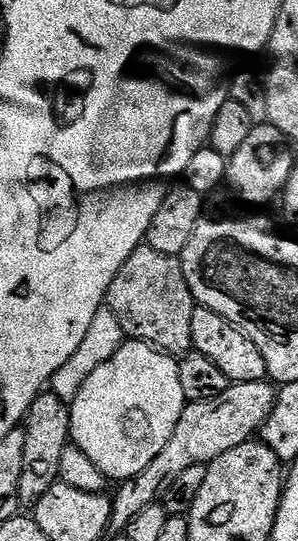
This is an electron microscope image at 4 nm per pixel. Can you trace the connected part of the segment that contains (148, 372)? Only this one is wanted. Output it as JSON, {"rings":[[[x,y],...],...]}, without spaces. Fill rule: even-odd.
{"rings":[[[126,340],[75,395],[69,411],[72,444],[78,445],[106,477],[117,483],[127,481],[167,447],[186,404],[177,361],[145,341]]]}

